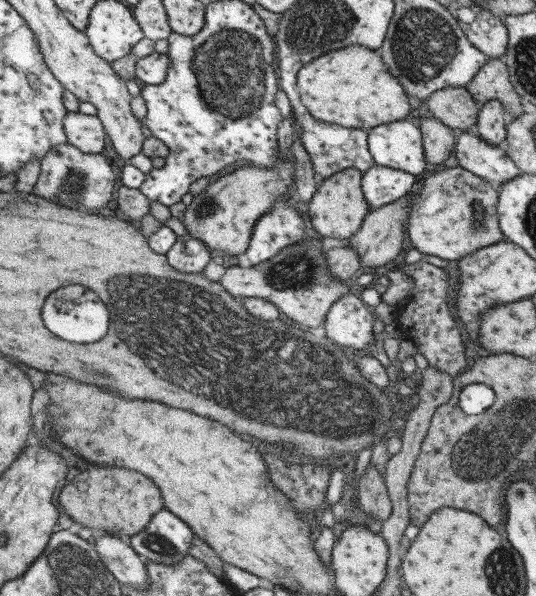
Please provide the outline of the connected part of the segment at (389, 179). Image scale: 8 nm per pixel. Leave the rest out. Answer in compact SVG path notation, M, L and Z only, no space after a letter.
M375 164L364 173L362 189L373 209L401 200L410 192L415 177L401 169Z

